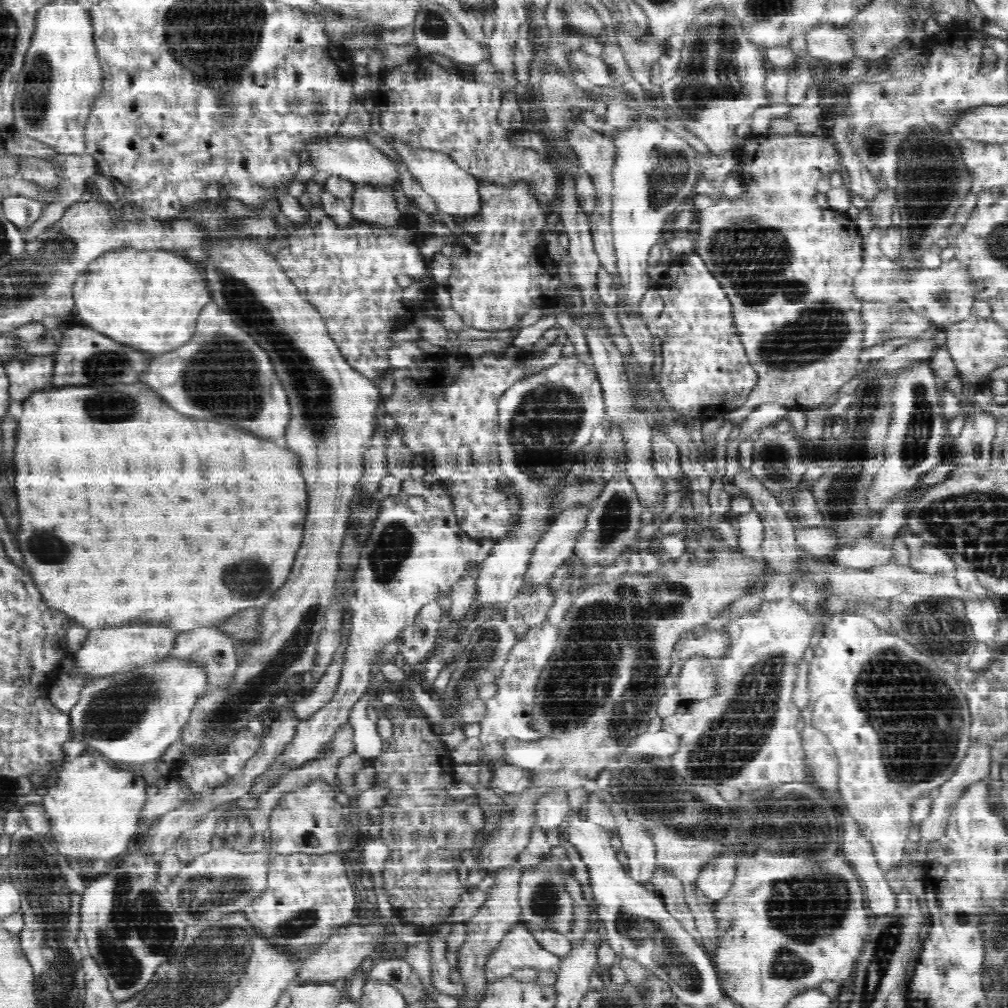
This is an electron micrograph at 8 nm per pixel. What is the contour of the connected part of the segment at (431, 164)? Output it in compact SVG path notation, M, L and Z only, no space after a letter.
M386 134L388 144L394 152L400 156L408 172L412 174L421 184L422 188L433 198L437 209L451 216L472 214L479 205L479 194L477 191L477 178L470 172L463 170L452 156L447 152L416 145L408 139Z

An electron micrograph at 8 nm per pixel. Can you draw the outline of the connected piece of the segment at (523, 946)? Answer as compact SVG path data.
M518 922L506 934L500 946L490 954L484 972L489 982L512 974L521 967L558 973L562 960L562 956L542 947L525 923Z

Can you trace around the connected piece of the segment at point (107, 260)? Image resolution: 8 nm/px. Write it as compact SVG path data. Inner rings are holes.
M128 249L100 256L76 281L73 297L76 298L75 304L78 306L78 318L94 332L106 334L110 340L148 356L162 354L186 344L194 334L200 310L212 300L204 276L188 260L181 253L164 250Z

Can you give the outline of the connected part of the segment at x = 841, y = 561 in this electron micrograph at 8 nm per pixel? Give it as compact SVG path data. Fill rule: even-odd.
M860 542L854 546L848 544L838 544L832 550L830 560L838 566L848 566L848 568L860 568L866 570L876 566L876 564L886 563L890 558L888 548L878 546L874 542Z

